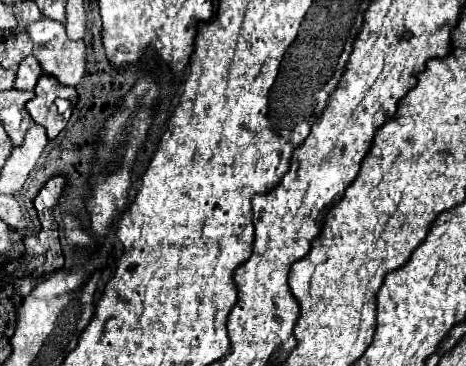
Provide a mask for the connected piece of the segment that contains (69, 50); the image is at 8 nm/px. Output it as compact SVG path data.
M42 17L28 35L34 43L34 57L40 61L42 71L54 75L62 85L76 87L86 75L86 45L84 41L72 41L66 35L64 25Z

